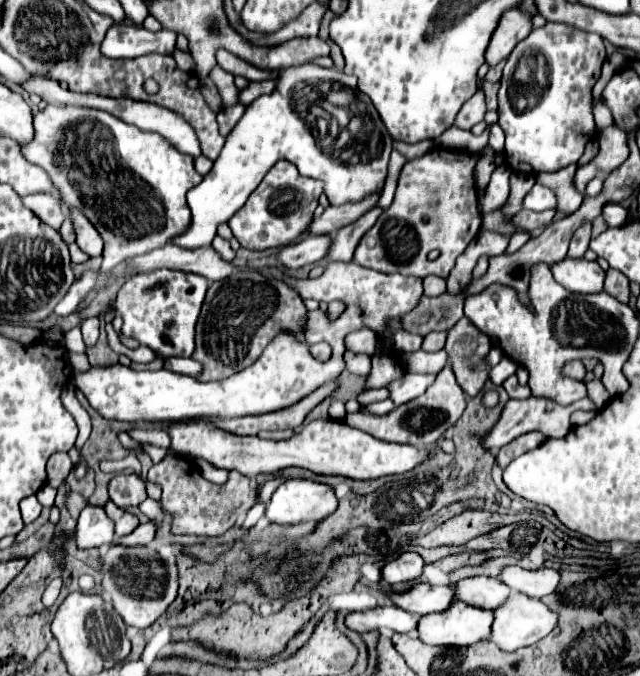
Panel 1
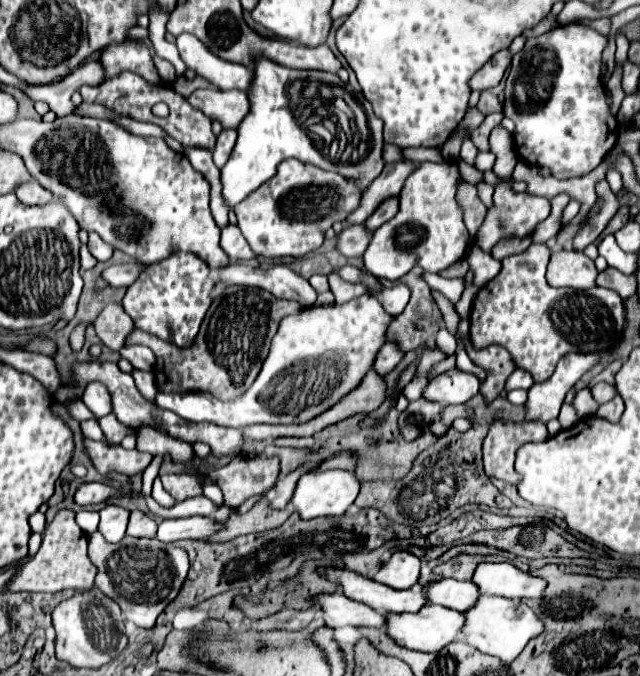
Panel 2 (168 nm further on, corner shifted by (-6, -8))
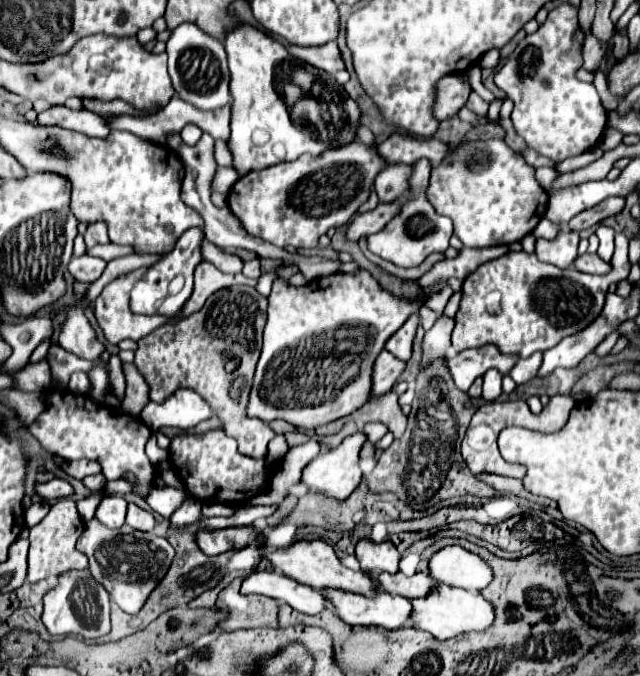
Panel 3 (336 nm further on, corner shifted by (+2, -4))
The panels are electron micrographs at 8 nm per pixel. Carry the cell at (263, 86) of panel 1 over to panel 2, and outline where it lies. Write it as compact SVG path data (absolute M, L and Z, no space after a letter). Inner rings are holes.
M196 89L188 101L210 119L218 119L222 127L238 127L244 115L250 111L250 99L246 91Z

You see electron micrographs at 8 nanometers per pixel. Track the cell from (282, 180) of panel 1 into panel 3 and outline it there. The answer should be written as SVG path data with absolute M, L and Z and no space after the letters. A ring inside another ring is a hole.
M352 141L338 149L328 149L316 157L300 155L294 161L278 163L266 167L264 171L252 171L252 175L242 175L228 195L228 205L250 235L256 235L276 247L290 245L294 249L314 249L318 245L318 239L330 227L342 227L352 221L358 207L370 197L374 179L384 167L386 163L384 159L380 159L376 145Z

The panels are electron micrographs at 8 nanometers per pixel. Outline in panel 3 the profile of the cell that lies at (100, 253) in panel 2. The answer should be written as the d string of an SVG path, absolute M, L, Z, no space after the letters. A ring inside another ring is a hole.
M90 223L90 227L84 233L86 245L94 247L98 243L108 243L108 227L106 223Z

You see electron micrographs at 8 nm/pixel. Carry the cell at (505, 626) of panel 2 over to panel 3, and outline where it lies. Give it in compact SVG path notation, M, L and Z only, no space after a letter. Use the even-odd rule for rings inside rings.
M448 585L434 587L426 597L410 599L412 603L412 627L432 633L436 639L450 639L464 631L484 631L492 625L492 605L476 591L464 591Z

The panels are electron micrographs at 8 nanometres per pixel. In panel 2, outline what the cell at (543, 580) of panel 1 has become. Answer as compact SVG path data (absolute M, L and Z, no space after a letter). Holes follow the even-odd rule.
M480 563L472 581L484 595L508 599L540 599L546 587L544 579L524 573L512 563Z

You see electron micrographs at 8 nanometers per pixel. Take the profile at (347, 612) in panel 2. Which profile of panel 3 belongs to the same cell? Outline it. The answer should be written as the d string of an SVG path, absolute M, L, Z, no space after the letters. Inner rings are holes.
M252 571L240 587L240 593L258 593L272 597L276 601L282 601L290 605L292 609L308 615L316 615L330 607L330 603L324 599L324 595L308 585L302 585L286 575L278 575L276 571Z

